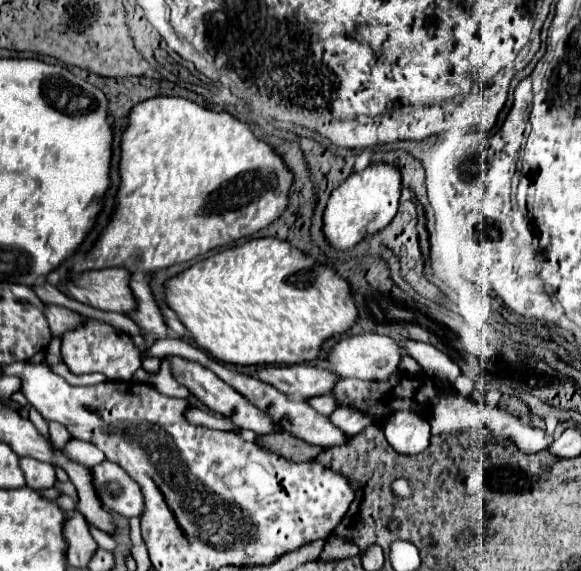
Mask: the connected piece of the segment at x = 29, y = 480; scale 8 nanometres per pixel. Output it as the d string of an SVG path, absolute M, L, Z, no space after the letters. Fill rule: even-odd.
M20 458L20 468L26 478L26 486L32 490L42 490L42 488L52 488L56 474L52 464L40 462L34 458Z

